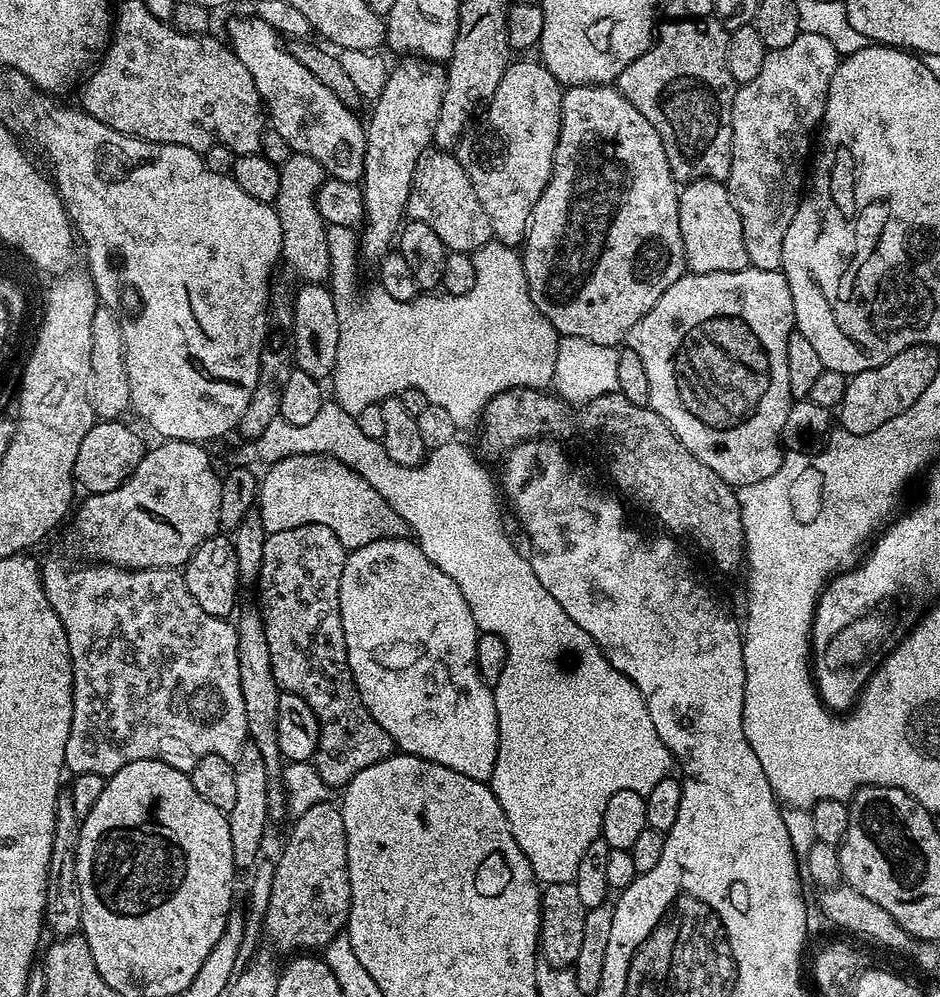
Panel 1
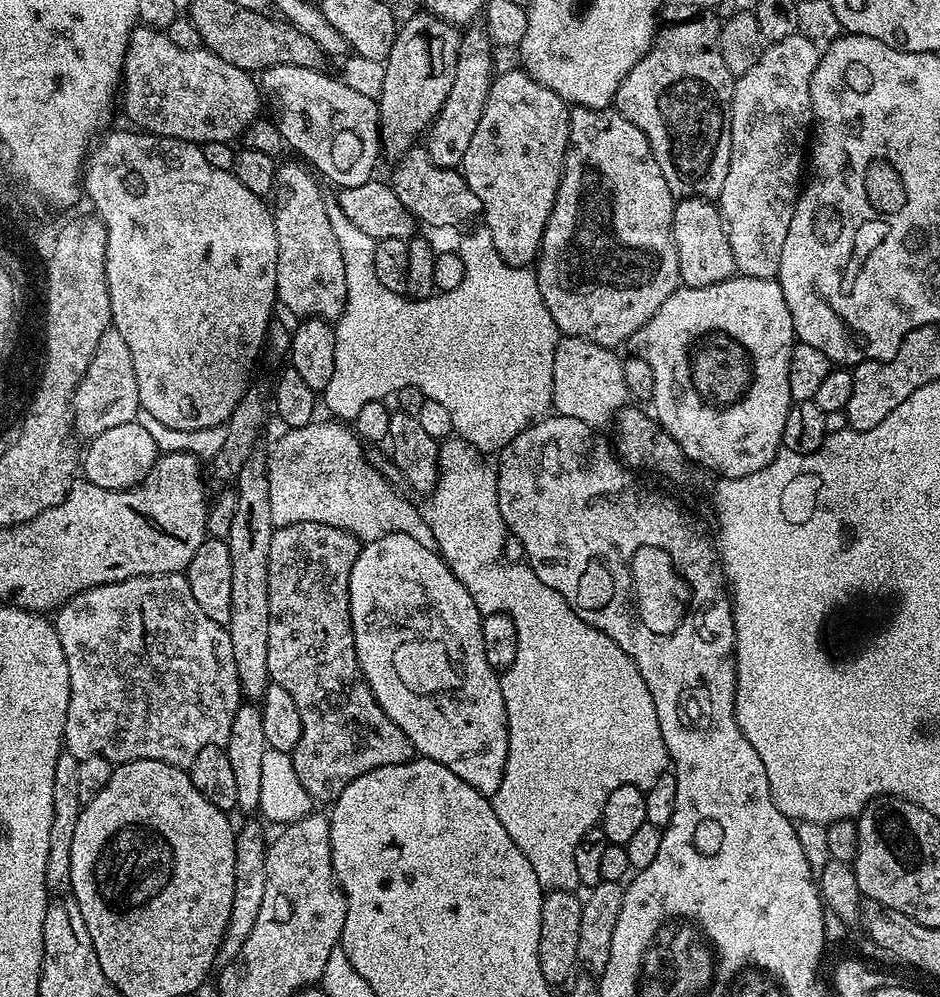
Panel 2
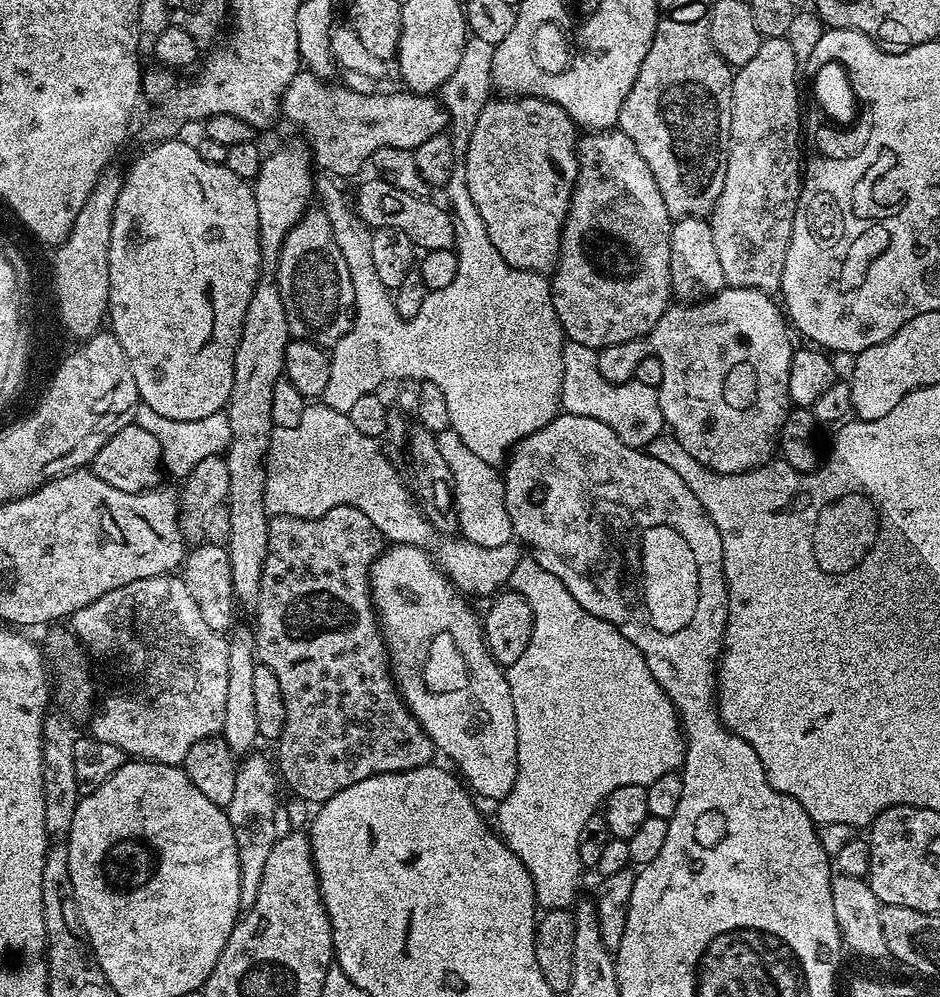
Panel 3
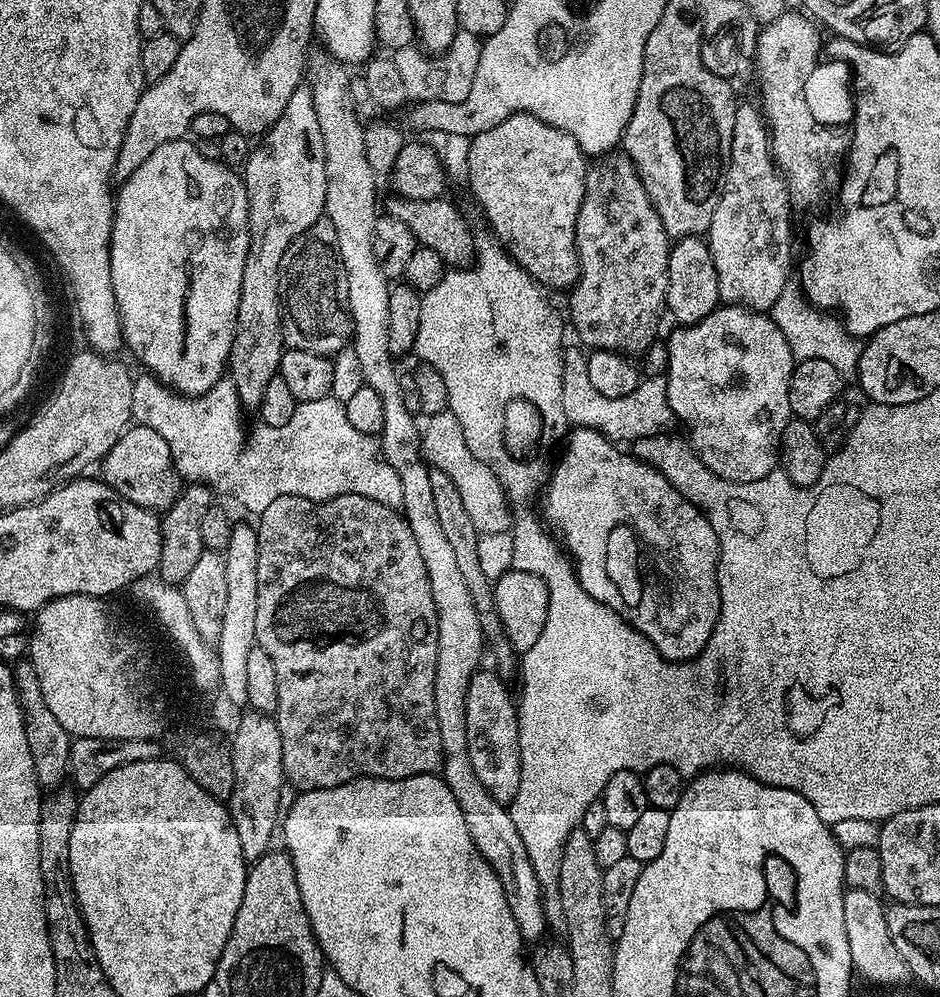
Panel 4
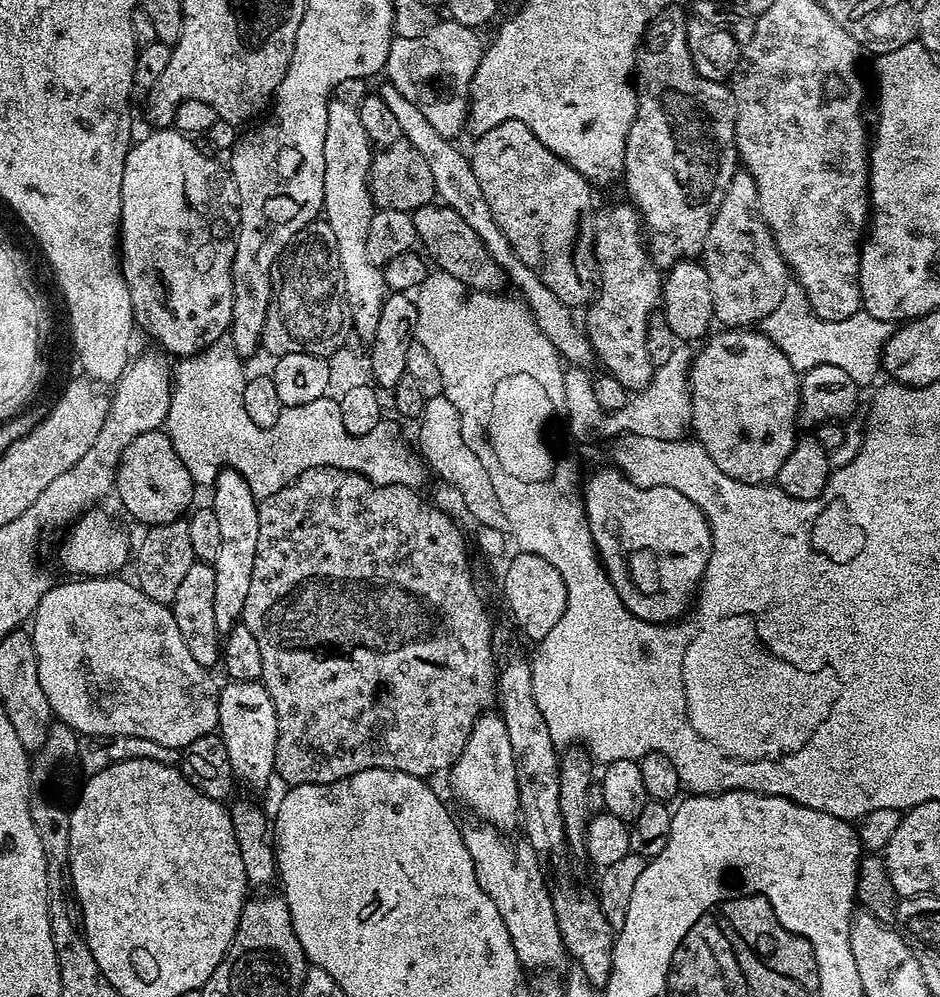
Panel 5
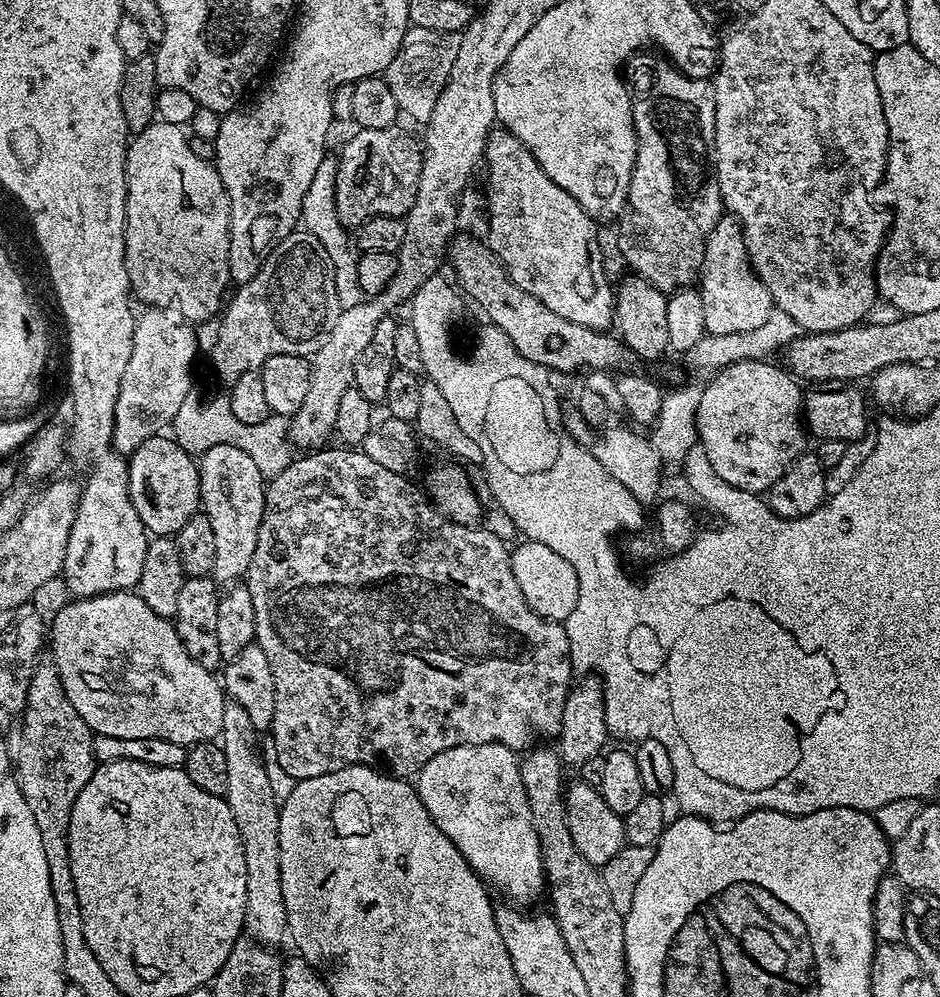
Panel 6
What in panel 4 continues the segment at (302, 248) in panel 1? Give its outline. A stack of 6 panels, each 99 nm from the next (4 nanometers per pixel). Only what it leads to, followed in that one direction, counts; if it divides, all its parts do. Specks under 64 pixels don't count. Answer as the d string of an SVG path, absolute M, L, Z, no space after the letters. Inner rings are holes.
M321 218L318 222L314 222L314 226L310 226L310 230L302 230L302 234L298 234L298 238L294 238L294 242L290 242L286 254L282 254L282 266L280 267L280 306L280 325L282 326L282 334L284 335L285 349L297 348L298 350L306 350L310 354L332 358L335 357L337 352L349 347L352 338L352 315L348 309L346 266L342 266L342 254L338 254L338 234L334 234L334 222L330 222L326 218Z

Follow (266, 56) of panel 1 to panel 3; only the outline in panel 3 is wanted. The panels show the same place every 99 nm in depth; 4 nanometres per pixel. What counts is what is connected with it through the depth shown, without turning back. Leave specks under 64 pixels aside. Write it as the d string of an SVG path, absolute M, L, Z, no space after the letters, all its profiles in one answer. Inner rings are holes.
M301 70L300 73L292 79L290 86L286 86L286 94L284 95L284 103L282 105L282 116L285 121L288 119L290 123L297 124L297 126L304 131L304 136L308 139L309 146L312 147L313 153L311 152L311 155L314 157L314 160L314 155L316 155L317 161L315 160L315 163L317 165L320 163L321 166L324 167L321 169L323 169L325 173L331 174L333 177L341 178L340 176L354 175L363 164L367 165L369 161L371 161L372 155L375 154L379 148L394 146L395 148L411 148L414 150L418 146L422 146L422 142L426 142L426 138L441 135L441 133L449 127L449 115L445 111L444 105L441 104L440 100L437 99L435 95L409 92L407 90L399 90L400 92L383 92L383 90L377 90L370 94L354 94L354 90L343 86L337 86L337 88L335 88L334 85L328 83L332 82L325 82L315 73Z

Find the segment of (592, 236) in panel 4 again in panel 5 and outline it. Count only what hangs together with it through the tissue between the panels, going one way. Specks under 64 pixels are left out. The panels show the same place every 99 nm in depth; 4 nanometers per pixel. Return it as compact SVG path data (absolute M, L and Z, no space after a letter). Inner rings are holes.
M631 203L612 204L595 213L594 235L592 237L592 254L594 272L598 277L598 287L587 305L582 329L588 336L596 359L604 363L603 371L613 376L629 393L640 392L652 380L653 366L650 352L646 350L646 330L648 319L657 311L662 300L662 272L652 262L648 254L645 237L642 235L642 221L639 212Z

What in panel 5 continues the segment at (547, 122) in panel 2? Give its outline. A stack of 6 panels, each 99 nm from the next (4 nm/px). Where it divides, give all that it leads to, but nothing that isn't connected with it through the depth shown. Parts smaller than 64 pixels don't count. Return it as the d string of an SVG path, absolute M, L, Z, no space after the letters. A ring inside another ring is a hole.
M507 120L483 129L470 151L474 175L487 205L518 256L569 306L587 305L597 287L594 279L593 185L574 166L554 154L526 126Z

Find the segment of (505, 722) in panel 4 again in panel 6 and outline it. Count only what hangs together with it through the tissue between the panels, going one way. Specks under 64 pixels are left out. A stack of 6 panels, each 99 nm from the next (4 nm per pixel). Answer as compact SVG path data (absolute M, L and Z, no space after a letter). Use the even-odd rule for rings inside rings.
M501 744L442 750L421 766L414 787L438 830L458 848L485 885L496 887L505 901L516 906L532 906L528 904L545 895L544 863L530 818L530 802L522 790L517 753Z

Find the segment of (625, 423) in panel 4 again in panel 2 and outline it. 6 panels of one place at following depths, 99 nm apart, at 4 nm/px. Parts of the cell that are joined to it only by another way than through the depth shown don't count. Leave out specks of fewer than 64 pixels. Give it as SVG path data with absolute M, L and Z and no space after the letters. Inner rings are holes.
M561 335L554 350L554 386L552 408L555 415L578 418L599 429L629 403L626 381L622 378L622 360L611 348L603 348L586 338Z

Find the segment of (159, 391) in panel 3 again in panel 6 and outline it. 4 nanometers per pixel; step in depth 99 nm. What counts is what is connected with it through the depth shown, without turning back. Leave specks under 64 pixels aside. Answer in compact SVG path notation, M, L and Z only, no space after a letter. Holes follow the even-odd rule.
M153 122L131 137L124 173L128 176L124 261L131 291L135 295L137 292L148 306L173 304L185 321L200 326L203 320L221 311L224 287L230 284L230 198L215 163L198 158L190 150L188 136L181 125Z

